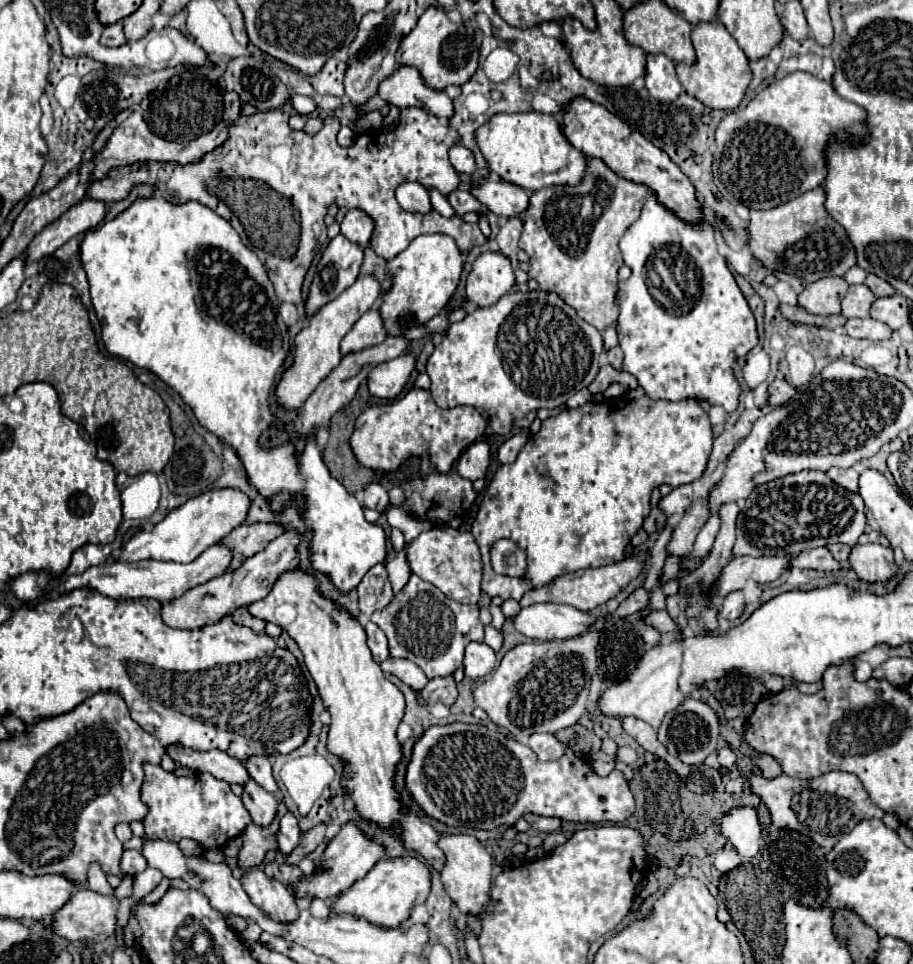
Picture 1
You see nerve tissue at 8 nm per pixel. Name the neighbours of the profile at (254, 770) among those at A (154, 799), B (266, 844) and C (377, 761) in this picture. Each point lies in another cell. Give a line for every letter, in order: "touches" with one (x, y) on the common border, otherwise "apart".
A: apart
B: apart
C: apart

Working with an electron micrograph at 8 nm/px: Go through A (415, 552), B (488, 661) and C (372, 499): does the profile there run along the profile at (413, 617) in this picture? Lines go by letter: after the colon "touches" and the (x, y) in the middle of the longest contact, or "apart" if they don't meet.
A: touches (441, 591)
B: touches (466, 646)
C: apart

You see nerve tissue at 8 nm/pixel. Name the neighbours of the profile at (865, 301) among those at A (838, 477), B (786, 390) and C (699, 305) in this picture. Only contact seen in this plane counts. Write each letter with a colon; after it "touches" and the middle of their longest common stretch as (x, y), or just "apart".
A: apart
B: apart
C: apart

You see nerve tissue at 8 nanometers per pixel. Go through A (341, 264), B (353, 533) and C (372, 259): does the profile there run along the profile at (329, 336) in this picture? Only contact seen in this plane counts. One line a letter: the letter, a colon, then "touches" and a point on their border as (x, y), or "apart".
A: touches (334, 298)
B: touches (290, 358)
C: touches (376, 277)

